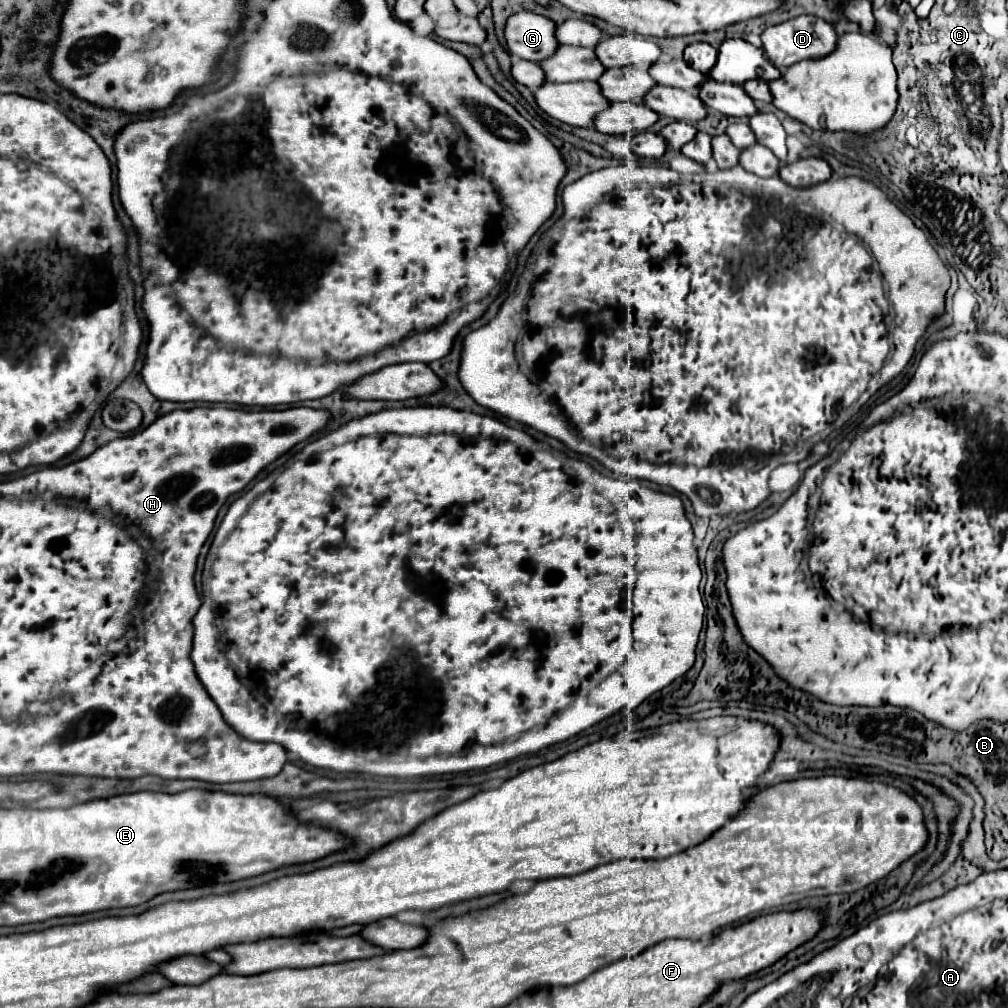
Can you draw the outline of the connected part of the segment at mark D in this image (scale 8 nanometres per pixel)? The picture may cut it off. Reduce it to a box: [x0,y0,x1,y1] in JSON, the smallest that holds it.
[762,16,836,68]

